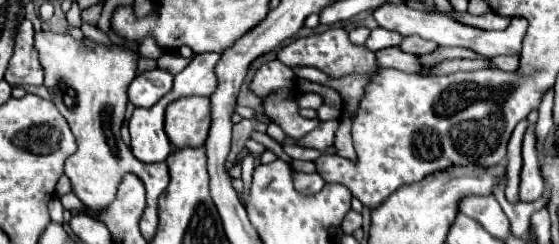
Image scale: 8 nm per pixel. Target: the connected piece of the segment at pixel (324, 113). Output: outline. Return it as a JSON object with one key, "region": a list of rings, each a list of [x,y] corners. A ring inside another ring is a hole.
{"region":[[[323,104],[318,110],[317,110],[318,119],[321,121],[327,121],[327,120],[334,120],[339,119],[342,115],[342,111],[327,105]]]}

